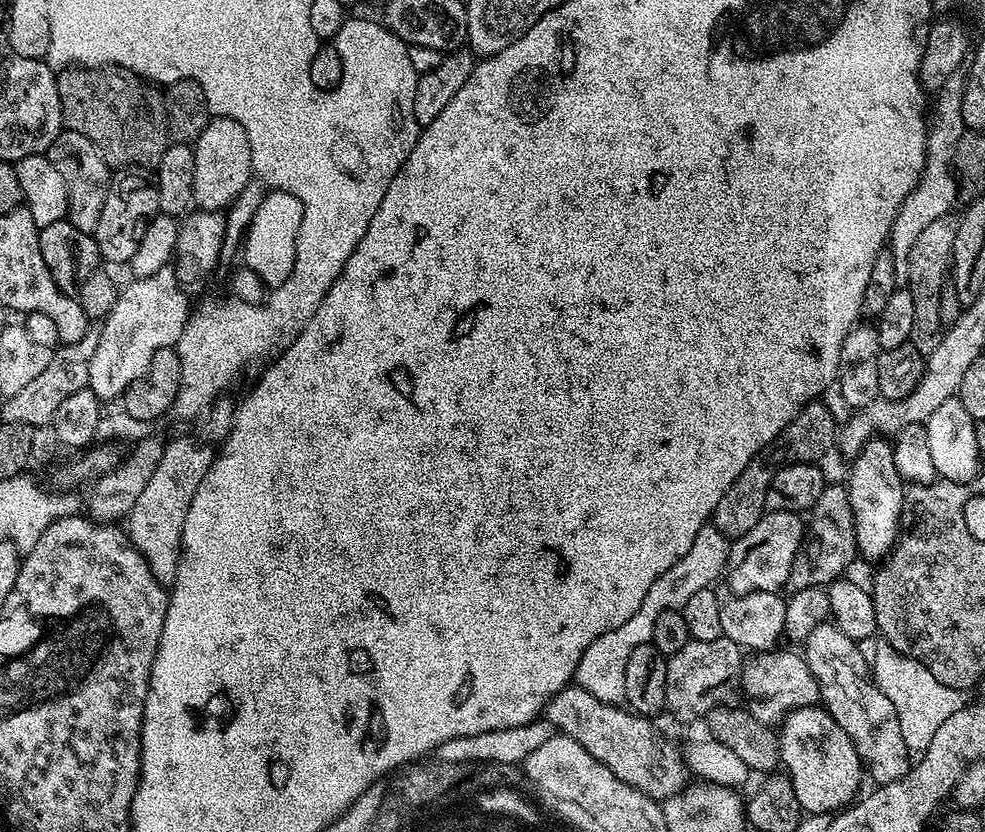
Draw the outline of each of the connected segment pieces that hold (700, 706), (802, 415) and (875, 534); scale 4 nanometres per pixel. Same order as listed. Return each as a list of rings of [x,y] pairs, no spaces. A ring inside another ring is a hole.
[[[719,636],[714,642],[689,640],[677,653],[667,657],[665,709],[680,720],[703,721],[710,710],[721,707],[740,682],[745,653],[730,638]]]
[[[823,402],[806,404],[804,409],[792,419],[790,426],[786,426],[786,430],[782,430],[782,434],[778,434],[778,438],[774,438],[774,442],[766,445],[760,451],[759,456],[755,456],[749,462],[746,470],[742,470],[742,474],[738,474],[738,478],[730,486],[730,490],[726,490],[726,494],[722,494],[722,502],[718,502],[718,506],[713,510],[710,523],[722,535],[727,536],[729,541],[746,534],[746,530],[758,526],[761,516],[766,511],[764,503],[766,494],[773,484],[774,474],[778,474],[778,470],[783,468],[820,462],[820,459],[831,448],[834,448],[837,440],[838,420],[832,416],[827,406]]]
[[[888,438],[867,440],[859,454],[851,457],[852,469],[846,480],[854,530],[857,532],[857,550],[861,557],[875,562],[883,561],[894,548],[900,515],[903,514],[906,484],[898,474],[898,466],[894,466],[892,446],[893,441]]]

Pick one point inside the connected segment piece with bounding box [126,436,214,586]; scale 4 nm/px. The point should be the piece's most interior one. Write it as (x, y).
(154, 525)

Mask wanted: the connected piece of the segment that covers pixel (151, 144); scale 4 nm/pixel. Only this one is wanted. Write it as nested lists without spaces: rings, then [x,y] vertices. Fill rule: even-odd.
[[[69,66],[57,75],[56,82],[63,127],[84,135],[113,170],[159,164],[170,146],[195,142],[210,119],[202,86],[192,80],[154,84],[128,68]]]

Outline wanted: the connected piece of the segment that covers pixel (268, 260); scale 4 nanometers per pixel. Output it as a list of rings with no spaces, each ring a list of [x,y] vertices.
[[[274,191],[264,196],[242,242],[243,263],[260,278],[265,287],[278,288],[293,272],[297,258],[297,242],[300,236],[304,203],[288,191]]]

